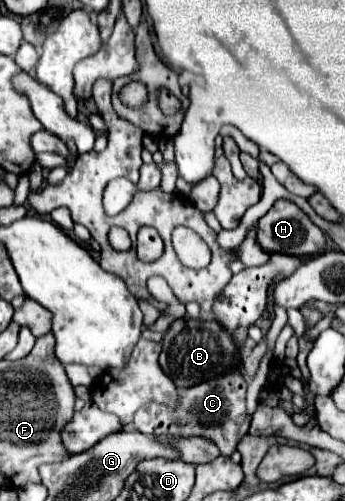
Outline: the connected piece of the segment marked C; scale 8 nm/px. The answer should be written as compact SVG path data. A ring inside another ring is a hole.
M238 365L212 381L188 387L184 395L178 399L176 407L152 403L140 409L134 419L134 429L138 429L144 435L204 437L216 443L220 453L226 457L236 451L236 445L248 433L248 427L250 427L250 415L246 413L246 379Z

